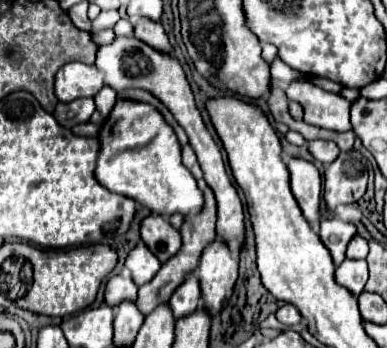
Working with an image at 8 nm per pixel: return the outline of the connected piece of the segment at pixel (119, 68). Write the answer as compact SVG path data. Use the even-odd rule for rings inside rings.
M122 36L122 38L114 38L112 44L100 46L100 50L96 54L96 66L98 66L98 70L104 72L104 84L106 86L114 88L116 92L126 90L126 88L148 90L152 96L156 96L174 114L174 118L178 120L178 124L186 130L186 134L190 138L190 146L194 148L194 152L198 156L206 184L214 190L216 204L218 204L218 222L216 222L218 238L224 242L236 240L242 244L244 242L244 212L242 212L240 196L226 174L220 148L216 146L212 134L208 132L208 128L202 120L202 114L196 106L192 88L186 80L186 74L184 74L180 62L176 60L176 56L162 54L162 52L154 50L152 46L146 46L146 42L142 42L134 36Z

